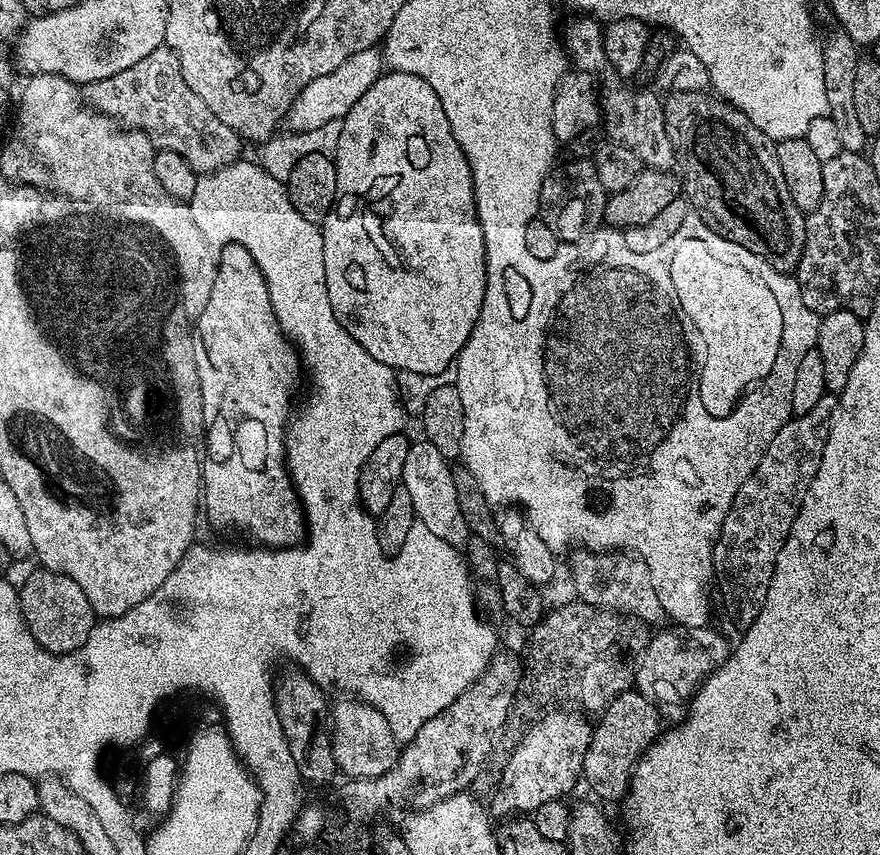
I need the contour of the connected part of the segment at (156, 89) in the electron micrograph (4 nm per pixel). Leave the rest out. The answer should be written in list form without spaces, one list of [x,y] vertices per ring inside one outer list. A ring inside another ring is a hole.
[[[166,46],[155,48],[153,52],[146,54],[146,58],[142,58],[142,62],[134,62],[130,70],[122,70],[122,74],[95,80],[83,89],[82,96],[97,112],[110,117],[117,124],[147,134],[153,148],[174,150],[174,154],[182,154],[182,158],[186,158],[186,162],[190,162],[190,166],[198,174],[217,172],[241,159],[242,138],[230,126],[226,126],[226,122],[214,118],[214,114],[210,114],[210,106],[206,106],[206,102],[202,102],[202,98],[198,98],[198,94],[194,94],[190,86],[186,86],[182,70],[178,66],[178,56]]]

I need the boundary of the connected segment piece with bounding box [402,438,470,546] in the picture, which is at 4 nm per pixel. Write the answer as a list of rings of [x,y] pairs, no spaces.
[[[413,439],[408,445],[406,466],[402,466],[402,486],[410,490],[410,502],[414,502],[416,519],[426,530],[438,534],[446,543],[463,546],[470,540],[466,519],[459,510],[457,491],[454,490],[452,464],[429,440]]]

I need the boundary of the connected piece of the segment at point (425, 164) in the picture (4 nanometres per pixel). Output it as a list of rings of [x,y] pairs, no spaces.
[[[385,71],[354,102],[354,106],[344,116],[342,134],[334,149],[336,162],[336,201],[326,214],[322,231],[322,246],[325,266],[325,286],[330,305],[338,322],[370,354],[370,358],[378,358],[386,366],[395,368],[397,372],[413,372],[414,374],[438,374],[438,370],[446,370],[446,366],[456,364],[463,353],[466,342],[478,322],[478,314],[482,310],[482,302],[486,294],[486,262],[484,261],[484,235],[476,213],[474,198],[474,182],[472,171],[462,146],[458,146],[458,138],[454,138],[454,130],[450,130],[450,118],[446,118],[446,110],[442,110],[442,102],[438,94],[426,82],[426,78],[418,78],[418,74]]]

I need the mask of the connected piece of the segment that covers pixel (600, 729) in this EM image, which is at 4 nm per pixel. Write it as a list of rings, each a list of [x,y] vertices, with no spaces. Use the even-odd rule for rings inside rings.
[[[635,690],[618,694],[618,698],[614,698],[614,702],[610,702],[610,706],[599,713],[592,729],[590,746],[586,750],[582,773],[594,795],[604,800],[619,801],[627,793],[628,783],[632,781],[632,772],[640,761],[640,755],[661,735],[660,716],[661,709]]]

